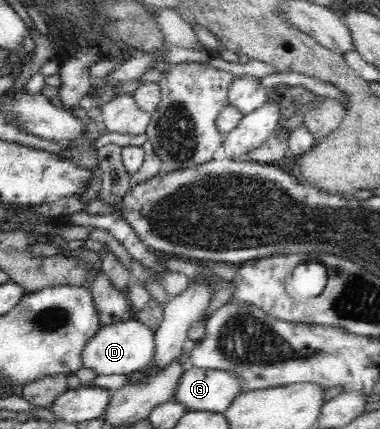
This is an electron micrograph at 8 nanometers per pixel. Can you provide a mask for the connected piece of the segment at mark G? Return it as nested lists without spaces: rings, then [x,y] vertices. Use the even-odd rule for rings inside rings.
[[[188,366],[180,375],[178,385],[176,385],[176,393],[172,395],[172,398],[182,404],[186,412],[224,412],[226,407],[230,406],[234,397],[241,392],[237,375],[230,374],[230,371]]]

